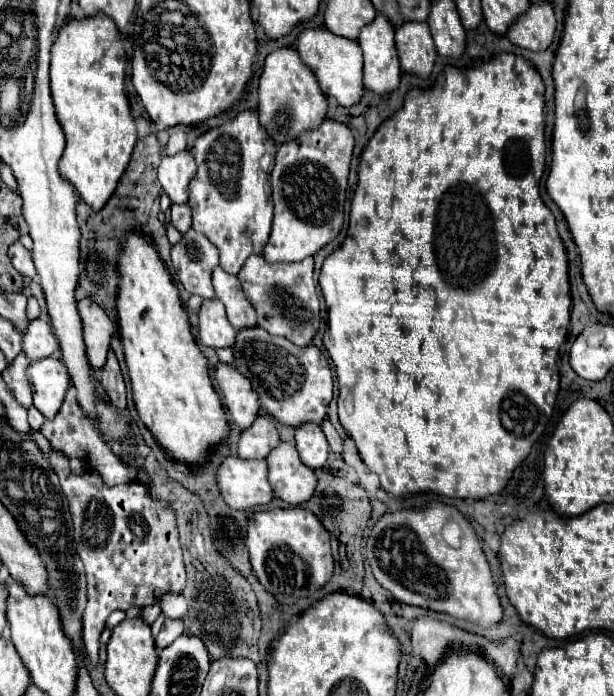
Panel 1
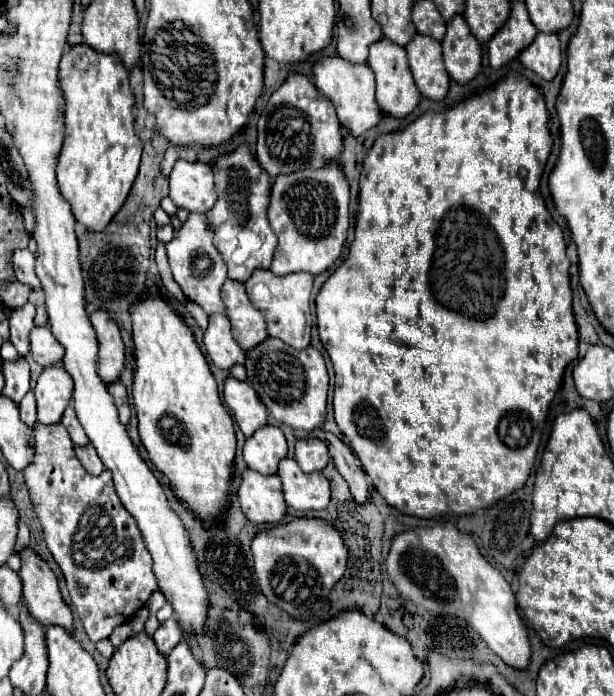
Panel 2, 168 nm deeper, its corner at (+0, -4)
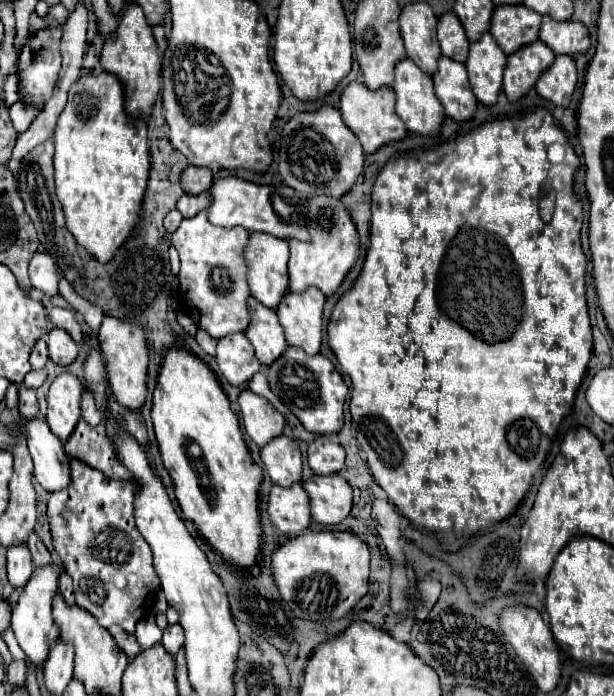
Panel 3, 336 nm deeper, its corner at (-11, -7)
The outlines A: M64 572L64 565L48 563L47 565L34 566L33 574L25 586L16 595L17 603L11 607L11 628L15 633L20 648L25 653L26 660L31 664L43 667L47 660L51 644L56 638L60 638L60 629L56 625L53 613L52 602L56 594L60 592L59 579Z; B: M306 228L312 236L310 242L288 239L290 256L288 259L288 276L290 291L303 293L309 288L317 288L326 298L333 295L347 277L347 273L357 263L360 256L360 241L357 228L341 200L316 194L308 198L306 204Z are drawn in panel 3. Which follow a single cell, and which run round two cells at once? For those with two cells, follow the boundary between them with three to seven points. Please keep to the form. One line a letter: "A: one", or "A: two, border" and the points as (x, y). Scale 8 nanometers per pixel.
A: one
B: one

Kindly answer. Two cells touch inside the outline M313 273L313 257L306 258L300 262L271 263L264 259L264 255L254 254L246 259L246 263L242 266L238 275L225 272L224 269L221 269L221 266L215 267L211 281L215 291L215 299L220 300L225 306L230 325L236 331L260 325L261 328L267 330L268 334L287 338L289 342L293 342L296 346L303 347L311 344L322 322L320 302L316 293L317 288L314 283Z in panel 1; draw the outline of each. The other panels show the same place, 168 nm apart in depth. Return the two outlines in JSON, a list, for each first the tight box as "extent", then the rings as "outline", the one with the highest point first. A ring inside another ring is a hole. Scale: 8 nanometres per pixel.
[{"extent":[237,254,322,346],"outline":[[[261,254],[247,258],[237,278],[240,280],[244,295],[256,310],[257,325],[272,336],[287,338],[296,346],[311,344],[322,322],[313,273],[313,257],[300,262],[279,263],[267,262]]]},{"extent":[211,266,257,331],"outline":[[[218,266],[213,270],[211,281],[215,299],[220,300],[225,306],[230,325],[236,331],[254,328],[257,325],[256,310],[244,295],[237,275],[229,274]]]}]

